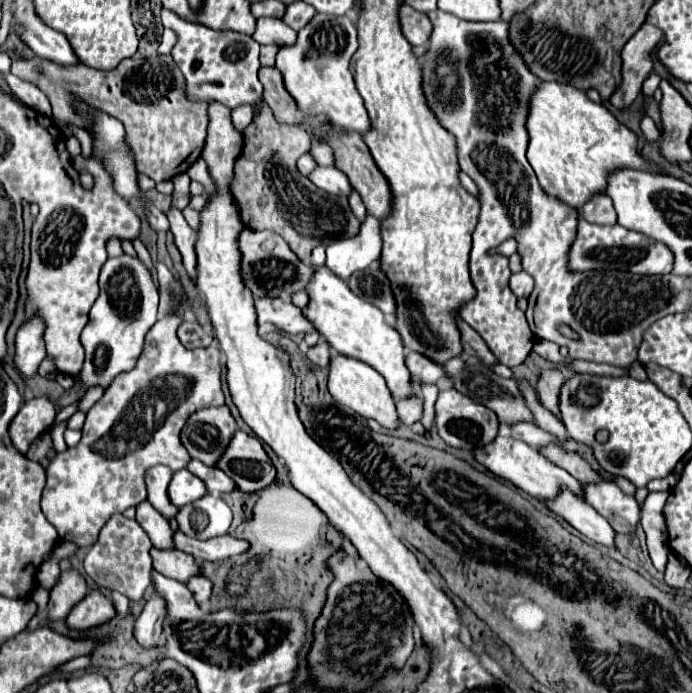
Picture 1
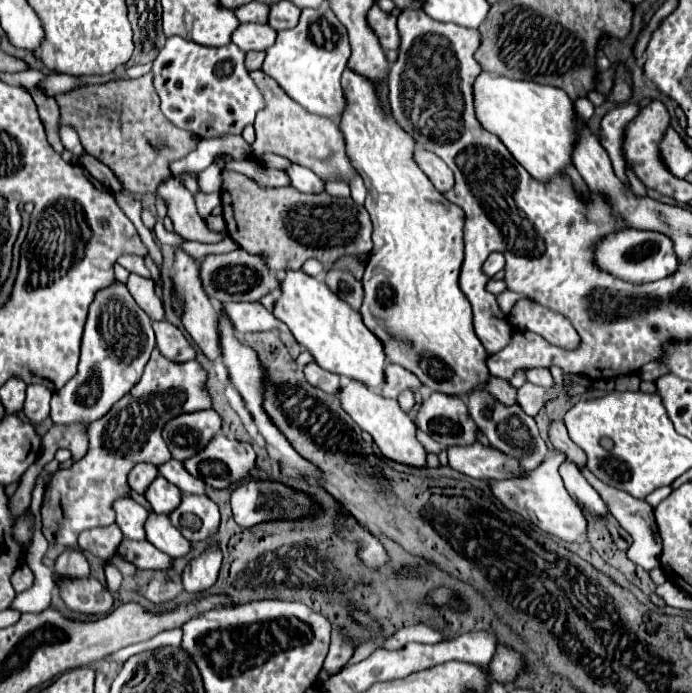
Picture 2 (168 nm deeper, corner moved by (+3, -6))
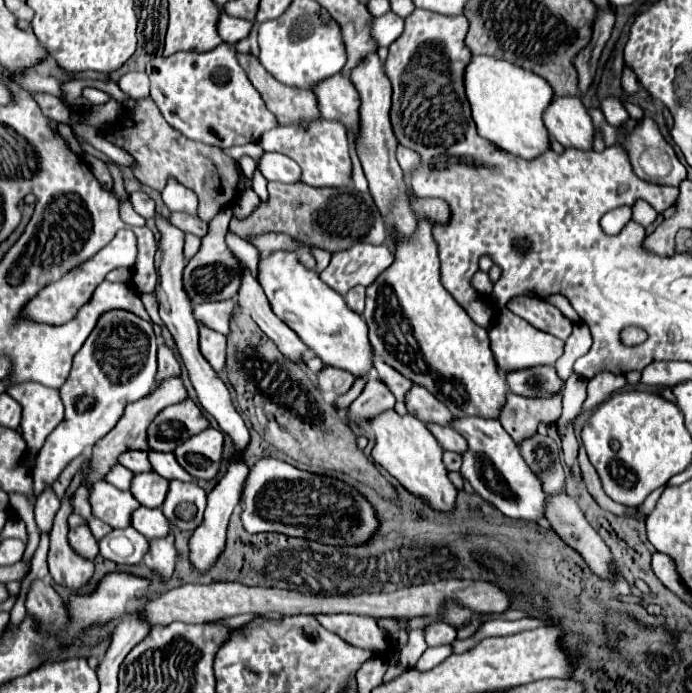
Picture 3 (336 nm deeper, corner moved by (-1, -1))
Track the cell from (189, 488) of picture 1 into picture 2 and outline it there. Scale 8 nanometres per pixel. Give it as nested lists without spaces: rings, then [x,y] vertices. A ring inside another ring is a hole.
[[[158,476],[152,482],[152,486],[148,486],[146,500],[150,502],[150,506],[156,514],[170,514],[176,510],[176,506],[180,506],[182,490],[178,486],[174,486],[172,482],[168,482],[164,476]]]

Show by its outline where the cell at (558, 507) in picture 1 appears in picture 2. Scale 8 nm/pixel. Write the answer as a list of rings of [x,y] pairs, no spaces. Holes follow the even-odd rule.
[[[557,450],[556,454],[546,460],[540,468],[532,470],[524,478],[512,478],[512,480],[500,480],[490,482],[494,496],[502,502],[504,508],[520,514],[524,520],[536,524],[540,530],[566,540],[566,542],[580,542],[586,538],[588,532],[588,520],[582,512],[582,508],[572,500],[568,490],[564,488],[564,482],[558,474],[558,466],[564,462],[566,454]]]

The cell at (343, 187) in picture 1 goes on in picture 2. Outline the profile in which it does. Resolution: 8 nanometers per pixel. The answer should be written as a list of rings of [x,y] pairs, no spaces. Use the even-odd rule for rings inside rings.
[[[294,164],[286,172],[288,172],[288,176],[292,180],[292,186],[296,190],[308,192],[308,194],[324,192],[324,180],[320,176],[316,176],[312,170],[308,170],[308,168],[300,166],[300,164]]]

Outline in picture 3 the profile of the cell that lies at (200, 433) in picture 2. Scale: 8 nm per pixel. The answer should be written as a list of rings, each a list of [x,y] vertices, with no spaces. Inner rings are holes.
[[[184,399],[176,405],[162,409],[148,425],[148,447],[154,451],[172,451],[188,437],[204,431],[208,419],[192,399]]]

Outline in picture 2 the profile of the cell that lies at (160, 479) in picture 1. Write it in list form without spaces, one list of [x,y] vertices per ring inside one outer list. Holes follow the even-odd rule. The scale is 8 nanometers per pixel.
[[[136,464],[132,474],[128,476],[128,482],[132,486],[134,492],[144,494],[148,490],[148,486],[154,482],[154,478],[158,476],[158,468],[152,464]]]

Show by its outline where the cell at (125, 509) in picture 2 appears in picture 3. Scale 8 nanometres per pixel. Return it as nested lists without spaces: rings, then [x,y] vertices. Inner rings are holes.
[[[94,481],[88,487],[88,501],[92,507],[92,515],[114,529],[130,527],[128,517],[132,515],[132,509],[136,509],[138,505],[132,493],[120,491],[106,481]]]

